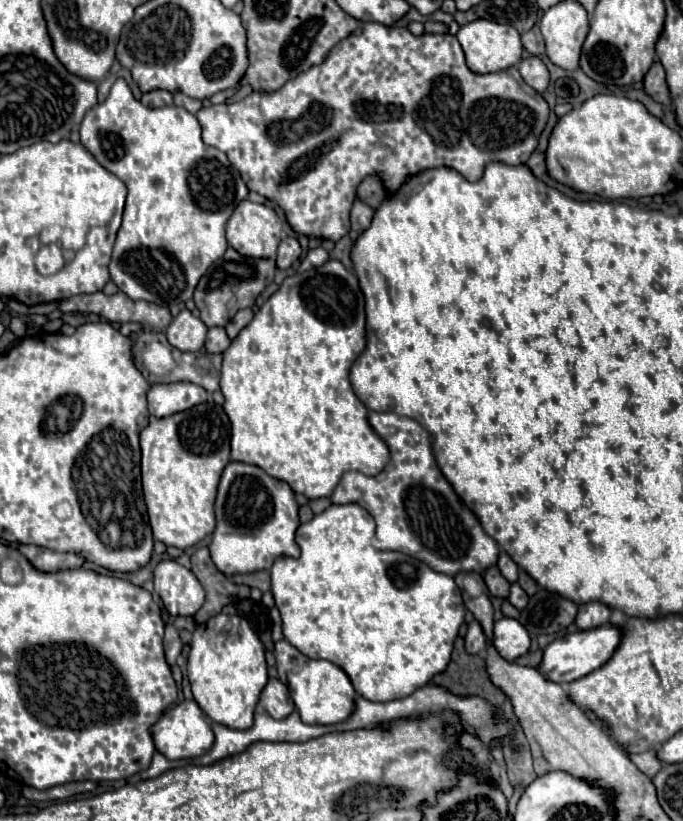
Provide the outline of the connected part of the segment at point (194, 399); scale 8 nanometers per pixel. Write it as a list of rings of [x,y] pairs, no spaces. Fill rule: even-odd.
[[[169,383],[153,385],[147,393],[149,413],[155,417],[167,417],[185,409],[191,409],[199,403],[205,403],[209,393],[195,383]]]

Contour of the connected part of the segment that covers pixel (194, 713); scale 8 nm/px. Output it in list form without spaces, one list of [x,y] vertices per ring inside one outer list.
[[[183,701],[177,707],[167,709],[161,715],[161,719],[151,727],[151,737],[153,737],[155,749],[167,759],[189,759],[189,757],[203,755],[205,751],[209,751],[209,747],[215,741],[211,723],[195,701]]]

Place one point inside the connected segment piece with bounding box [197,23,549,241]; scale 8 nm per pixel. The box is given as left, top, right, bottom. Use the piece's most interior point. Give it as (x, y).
(387, 102)

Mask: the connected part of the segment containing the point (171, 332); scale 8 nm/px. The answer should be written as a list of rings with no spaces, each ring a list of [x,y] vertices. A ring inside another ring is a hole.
[[[181,311],[167,329],[167,339],[181,351],[201,351],[207,337],[207,327],[191,311]]]

